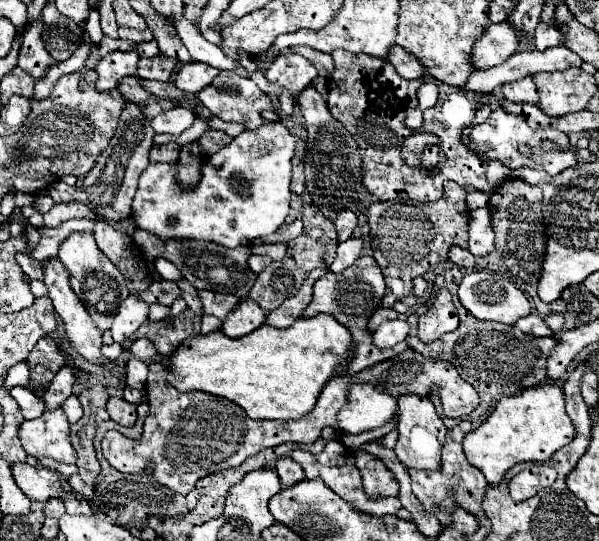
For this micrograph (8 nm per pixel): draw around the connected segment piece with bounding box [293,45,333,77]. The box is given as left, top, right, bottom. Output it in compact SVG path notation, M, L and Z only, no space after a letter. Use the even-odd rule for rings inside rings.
M299 45L299 47L293 47L293 53L299 53L303 55L305 59L309 59L321 77L329 77L331 71L333 71L333 59L329 53L323 53L323 51L317 51L317 49L311 49L311 47L305 47L305 45Z

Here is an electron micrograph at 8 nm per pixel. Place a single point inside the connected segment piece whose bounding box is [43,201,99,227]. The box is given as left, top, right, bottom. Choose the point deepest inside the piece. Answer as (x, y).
(65, 211)

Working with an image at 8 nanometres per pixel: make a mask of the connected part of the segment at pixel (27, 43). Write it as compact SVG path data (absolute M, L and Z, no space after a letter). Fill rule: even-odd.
M41 17L29 23L25 29L19 31L21 49L19 49L19 67L27 73L31 73L35 79L41 79L45 73L45 67L53 65L53 57L45 51L45 45L41 41L43 23Z

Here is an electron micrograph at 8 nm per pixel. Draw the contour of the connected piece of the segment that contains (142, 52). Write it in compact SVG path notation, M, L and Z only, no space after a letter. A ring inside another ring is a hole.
M155 39L153 41L147 41L147 43L139 43L133 49L139 53L139 57L155 57L155 55L159 55L157 41Z

